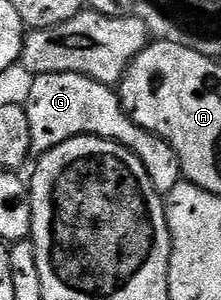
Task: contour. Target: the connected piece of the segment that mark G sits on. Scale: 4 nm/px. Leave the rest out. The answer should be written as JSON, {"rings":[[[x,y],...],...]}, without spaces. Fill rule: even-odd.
{"rings":[[[39,73],[24,103],[31,126],[31,154],[40,155],[76,137],[102,137],[127,147],[147,167],[155,191],[170,193],[183,179],[179,155],[156,133],[139,127],[125,112],[116,88],[74,73]]]}

